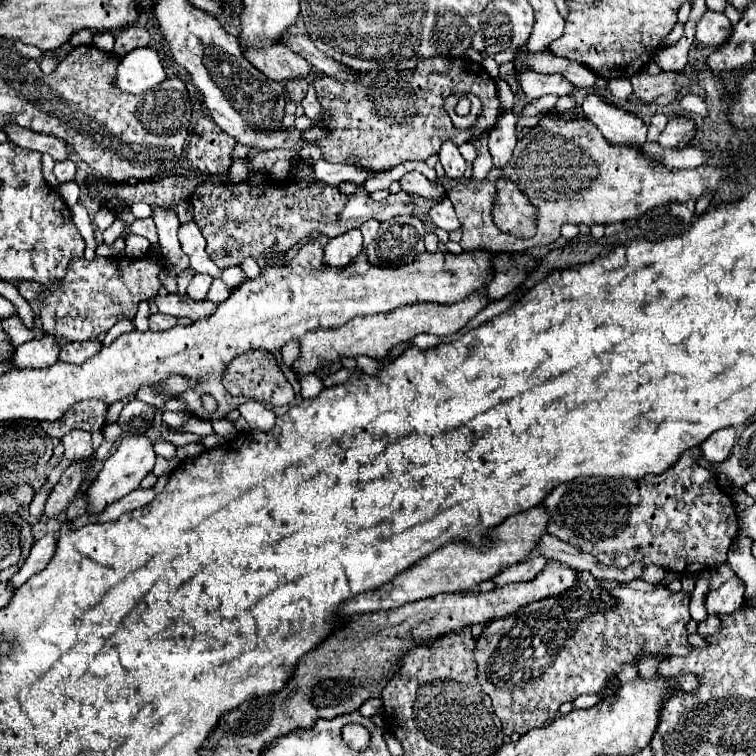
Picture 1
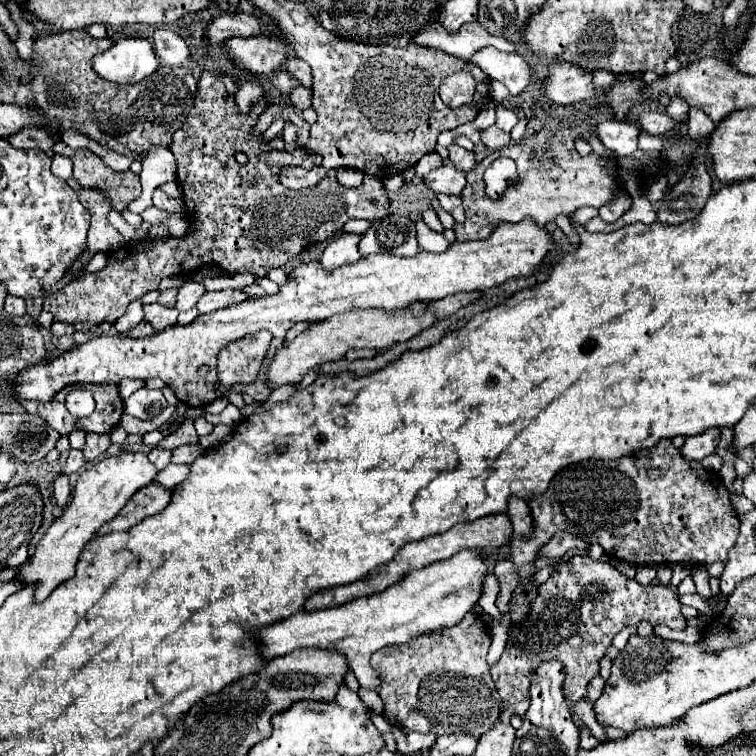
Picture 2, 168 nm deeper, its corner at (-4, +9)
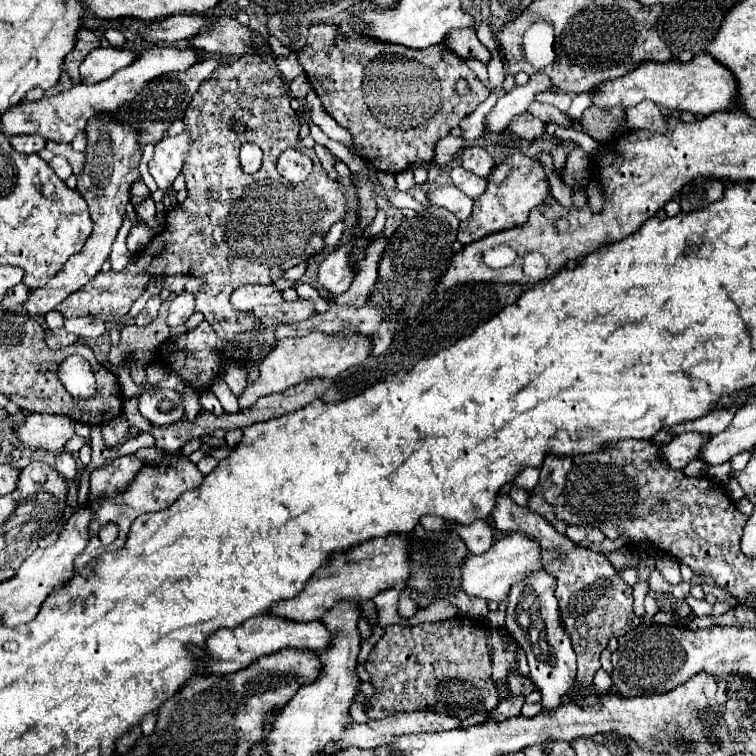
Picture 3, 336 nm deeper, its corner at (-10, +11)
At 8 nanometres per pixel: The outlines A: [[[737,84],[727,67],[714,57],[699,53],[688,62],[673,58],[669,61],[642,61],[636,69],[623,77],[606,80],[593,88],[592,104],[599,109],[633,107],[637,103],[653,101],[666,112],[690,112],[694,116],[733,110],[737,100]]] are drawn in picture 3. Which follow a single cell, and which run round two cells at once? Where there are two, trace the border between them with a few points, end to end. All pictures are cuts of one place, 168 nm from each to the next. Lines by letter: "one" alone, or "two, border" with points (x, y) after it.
A: one

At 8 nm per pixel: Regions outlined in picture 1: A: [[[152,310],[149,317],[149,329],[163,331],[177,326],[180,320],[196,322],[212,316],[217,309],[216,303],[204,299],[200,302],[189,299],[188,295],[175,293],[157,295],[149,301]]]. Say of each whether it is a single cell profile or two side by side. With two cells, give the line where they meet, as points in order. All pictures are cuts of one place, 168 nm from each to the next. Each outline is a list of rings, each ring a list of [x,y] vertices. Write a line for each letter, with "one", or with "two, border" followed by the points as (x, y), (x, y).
A: two, border (154, 311), (159, 310), (173, 315), (178, 321)

